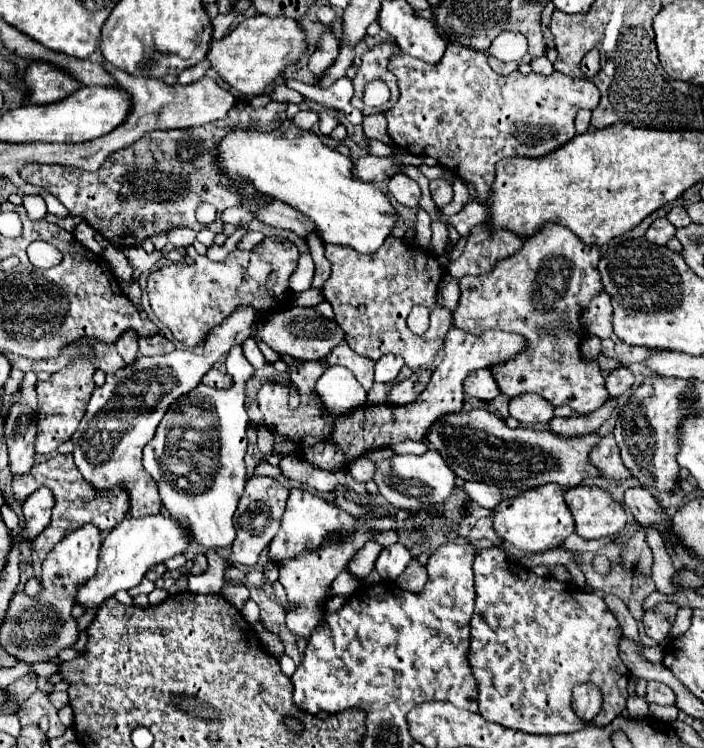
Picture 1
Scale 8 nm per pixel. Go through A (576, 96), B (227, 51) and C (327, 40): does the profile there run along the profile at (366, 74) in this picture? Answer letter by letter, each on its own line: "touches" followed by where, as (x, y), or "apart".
A: touches (388, 63)
B: apart
C: apart

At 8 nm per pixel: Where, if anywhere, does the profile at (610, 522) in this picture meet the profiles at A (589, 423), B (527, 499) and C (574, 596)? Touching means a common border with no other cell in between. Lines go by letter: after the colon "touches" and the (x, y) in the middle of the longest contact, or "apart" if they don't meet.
A: apart
B: touches (569, 509)
C: apart

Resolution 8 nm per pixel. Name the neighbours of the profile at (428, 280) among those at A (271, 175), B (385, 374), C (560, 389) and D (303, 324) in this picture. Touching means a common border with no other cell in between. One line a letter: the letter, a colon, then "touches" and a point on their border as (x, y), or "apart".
A: touches (357, 250)
B: touches (394, 354)
C: touches (452, 317)
D: touches (341, 327)

